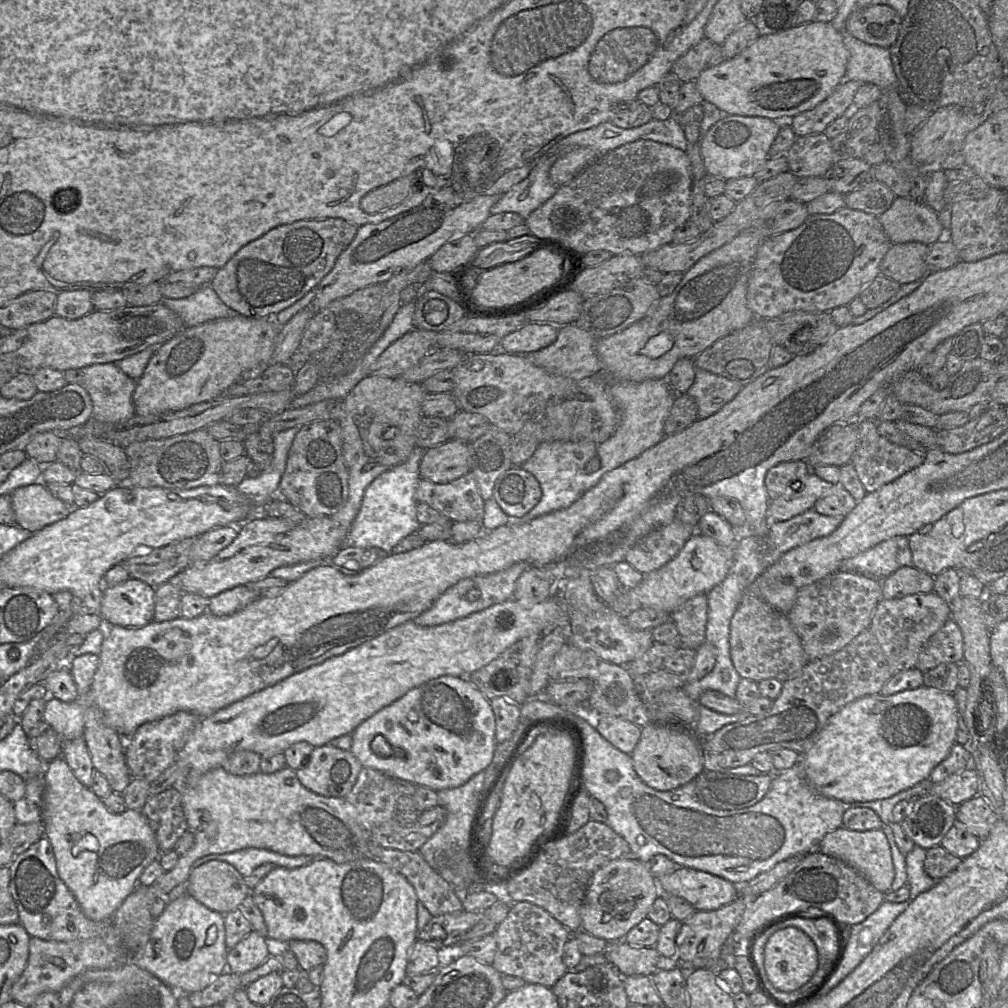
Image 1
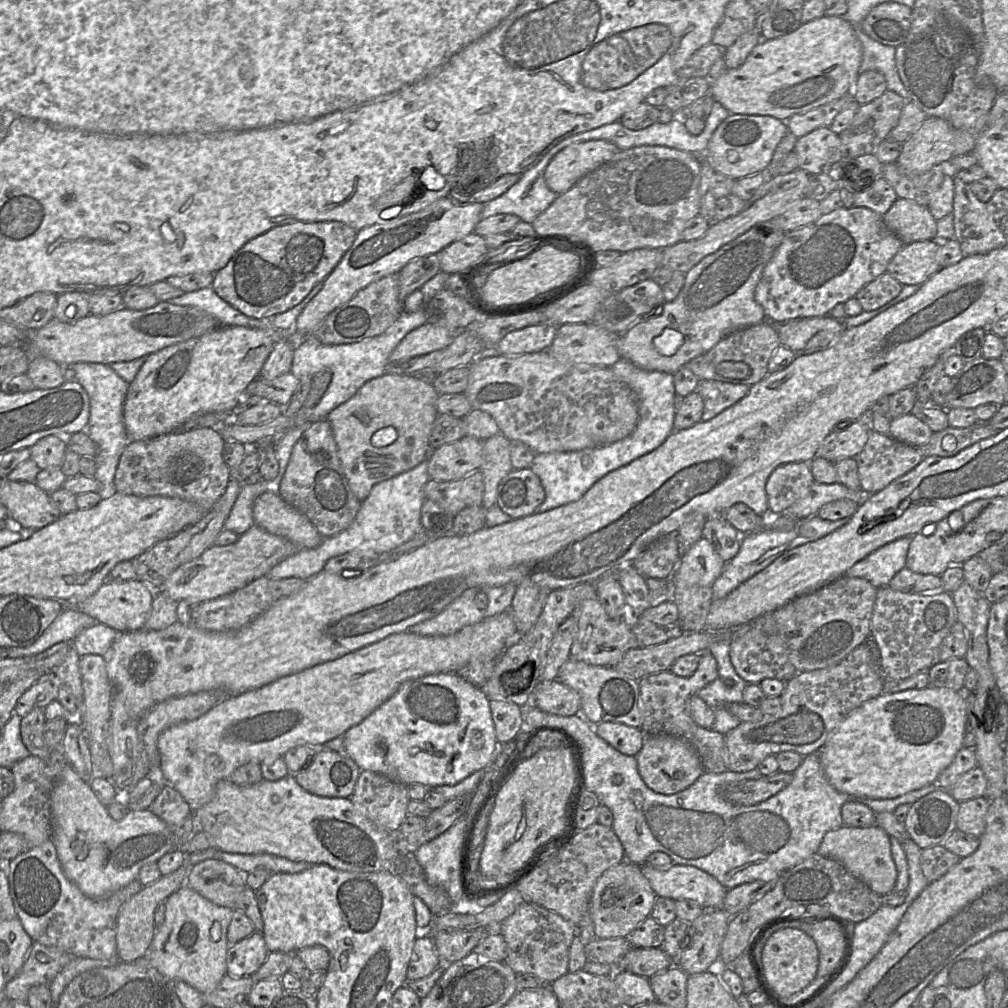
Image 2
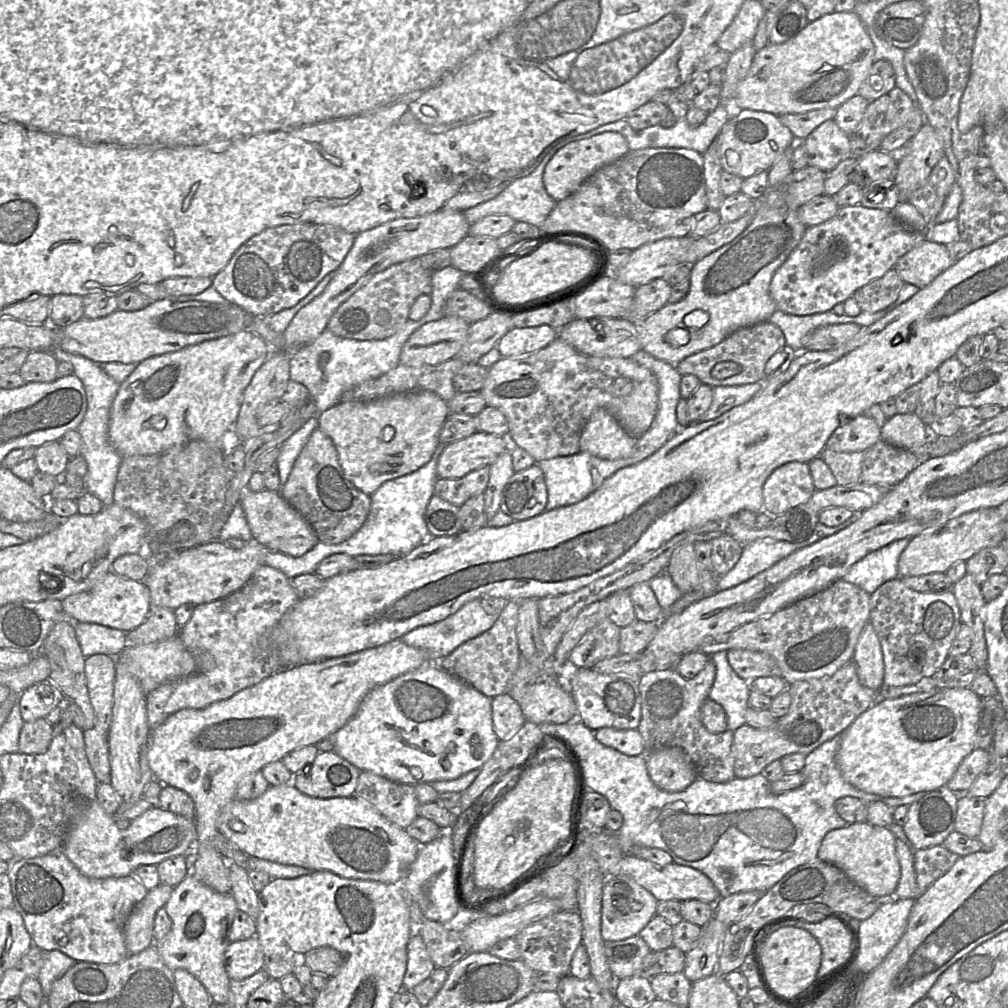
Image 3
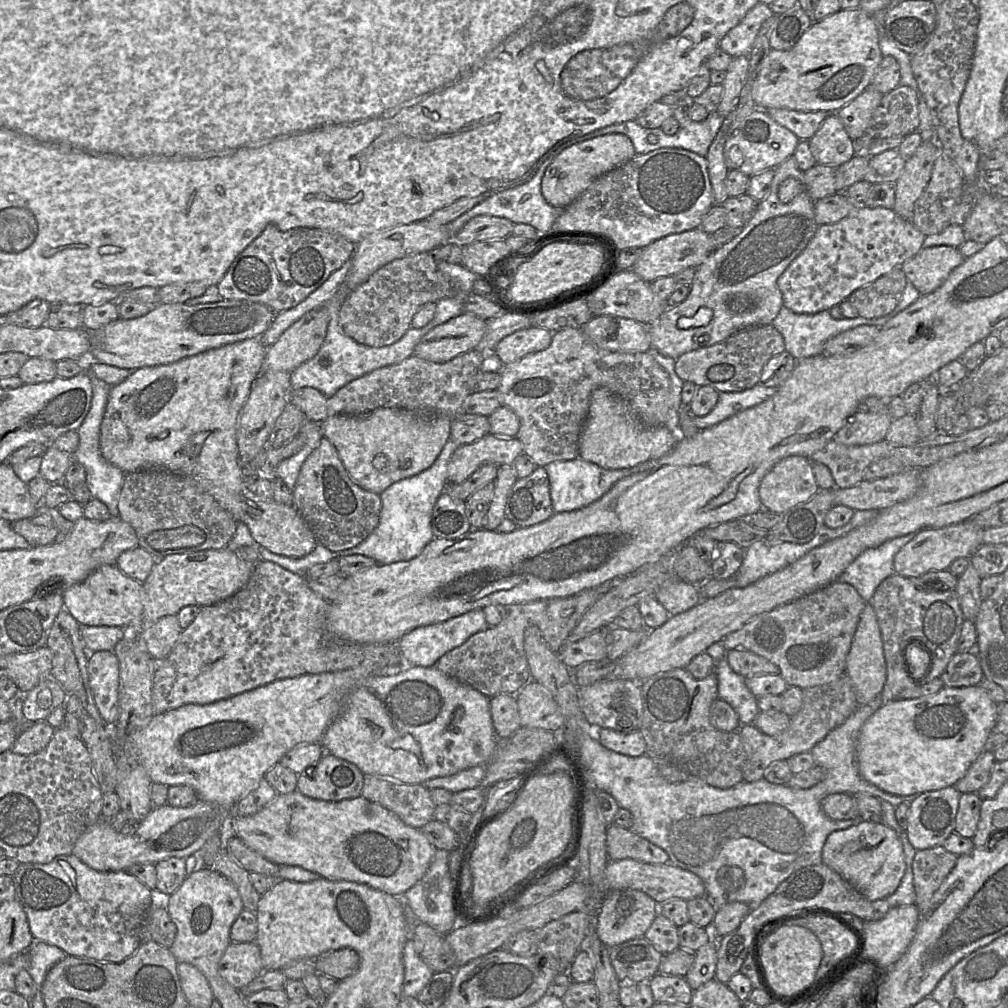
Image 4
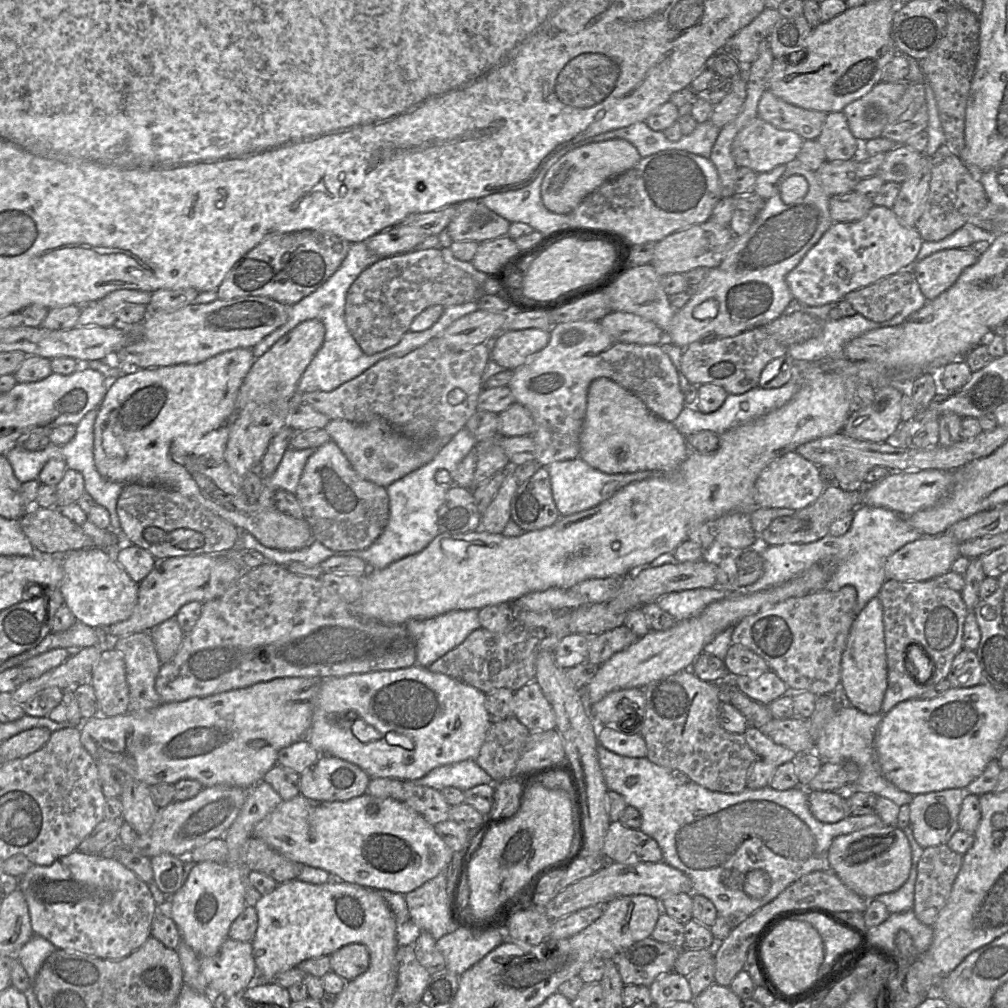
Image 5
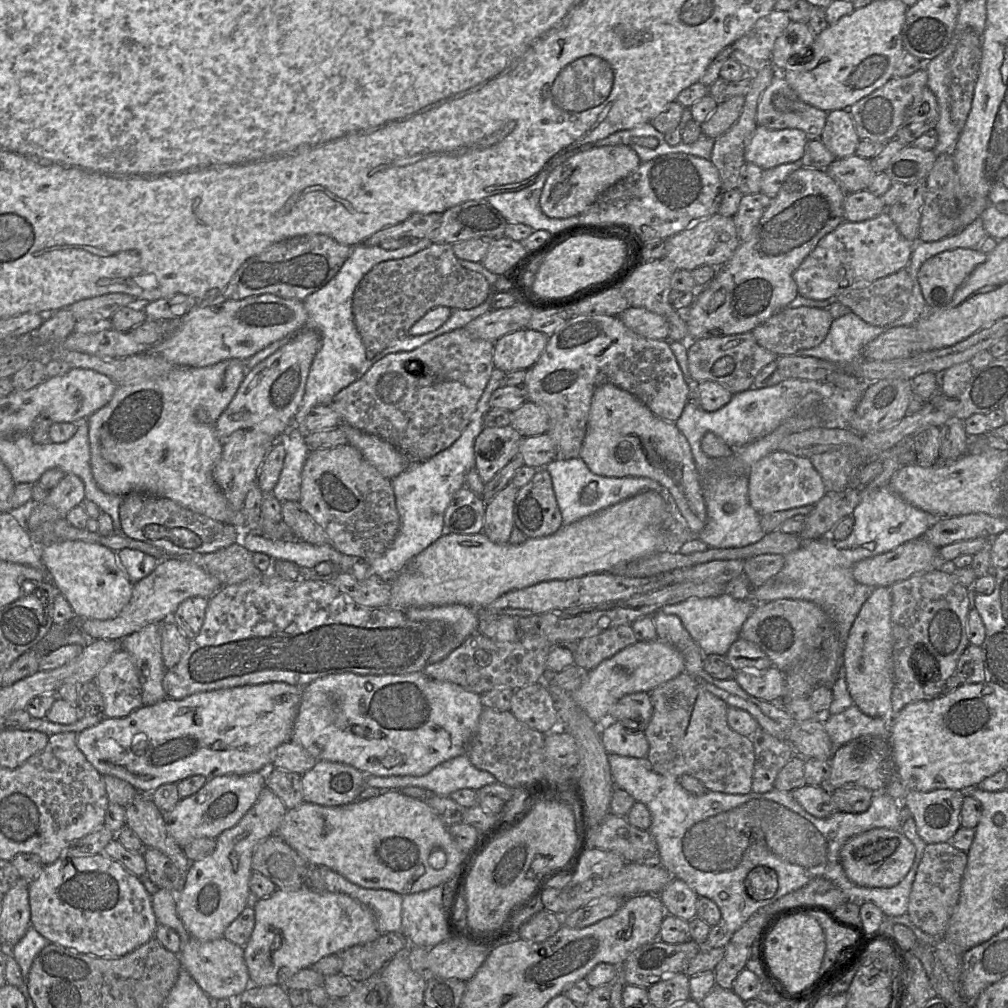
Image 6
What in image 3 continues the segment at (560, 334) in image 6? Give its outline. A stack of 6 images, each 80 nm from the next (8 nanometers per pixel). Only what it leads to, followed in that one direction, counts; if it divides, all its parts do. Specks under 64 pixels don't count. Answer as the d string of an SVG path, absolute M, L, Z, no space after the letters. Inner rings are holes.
M559 337L537 351L502 357L488 372L480 390L487 406L496 407L504 413L509 424L509 443L526 450L535 462L580 452L581 431L596 408L606 409L632 437L639 437L650 428L658 410L658 381L648 368L631 357L582 354Z

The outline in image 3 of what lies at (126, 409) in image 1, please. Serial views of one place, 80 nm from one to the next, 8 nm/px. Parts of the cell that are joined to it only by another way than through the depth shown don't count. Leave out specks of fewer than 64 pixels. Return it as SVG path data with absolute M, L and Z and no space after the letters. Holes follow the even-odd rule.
M59 348L49 352L55 355L58 362L60 360L70 362L74 367L74 375L84 385L88 408L82 423L77 429L82 437L80 456L86 460L88 465L88 472L83 479L86 485L86 492L99 498L104 506L110 506L114 503L114 488L123 458L112 446L108 436L110 410L120 388L120 384L107 375L99 364L82 355L67 353Z

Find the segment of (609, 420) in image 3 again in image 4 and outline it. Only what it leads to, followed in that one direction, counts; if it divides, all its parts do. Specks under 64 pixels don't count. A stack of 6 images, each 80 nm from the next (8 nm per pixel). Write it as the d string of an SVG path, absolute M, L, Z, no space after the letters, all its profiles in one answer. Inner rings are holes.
M598 387L591 393L589 410L579 437L579 458L597 464L605 469L622 469L642 462L656 460L669 453L678 438L665 426L650 426L641 421L631 404L625 398L608 388Z

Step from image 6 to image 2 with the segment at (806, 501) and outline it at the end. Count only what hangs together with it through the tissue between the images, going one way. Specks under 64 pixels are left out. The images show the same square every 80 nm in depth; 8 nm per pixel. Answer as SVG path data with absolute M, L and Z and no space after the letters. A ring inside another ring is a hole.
M790 462L778 466L765 484L768 509L773 514L784 513L807 494L813 482L808 462Z

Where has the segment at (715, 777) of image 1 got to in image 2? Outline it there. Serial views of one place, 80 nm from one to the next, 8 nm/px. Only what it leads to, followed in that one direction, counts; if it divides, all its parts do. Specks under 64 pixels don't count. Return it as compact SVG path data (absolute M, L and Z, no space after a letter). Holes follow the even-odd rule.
M777 771L756 780L742 780L719 787L719 795L738 806L758 804L776 795L793 780L793 773Z

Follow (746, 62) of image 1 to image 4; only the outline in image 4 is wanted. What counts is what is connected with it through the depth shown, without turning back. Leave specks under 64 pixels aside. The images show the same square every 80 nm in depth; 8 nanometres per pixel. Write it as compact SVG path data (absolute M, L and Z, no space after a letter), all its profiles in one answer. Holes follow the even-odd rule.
M861 8L840 9L813 24L789 50L771 49L760 65L752 85L752 98L757 108L785 108L797 111L836 113L860 95L869 85L883 55L879 48L879 30L872 15Z

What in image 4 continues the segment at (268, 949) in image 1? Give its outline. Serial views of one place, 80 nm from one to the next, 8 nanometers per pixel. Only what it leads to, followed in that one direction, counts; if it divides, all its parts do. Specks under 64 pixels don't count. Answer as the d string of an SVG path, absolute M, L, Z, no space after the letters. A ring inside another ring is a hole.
M231 942L219 962L220 975L237 990L264 971L256 942Z

